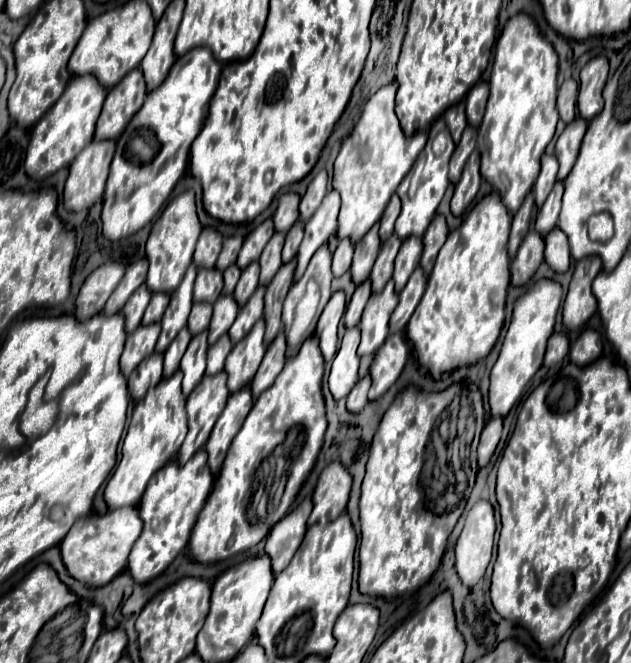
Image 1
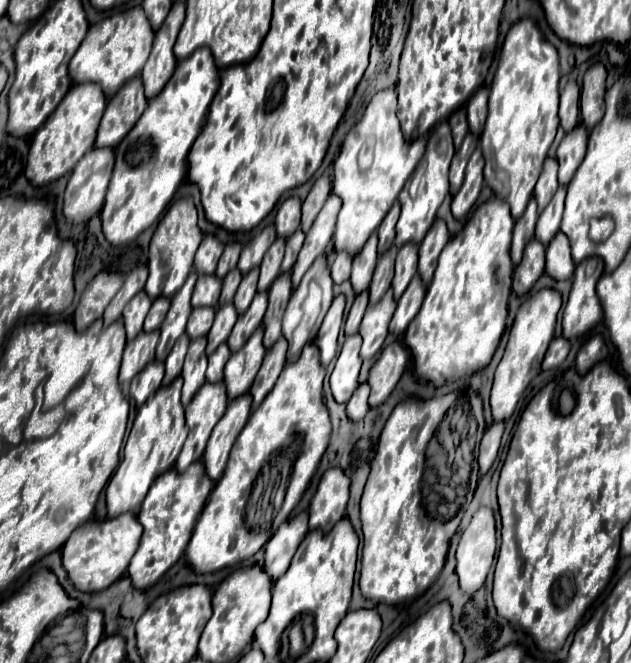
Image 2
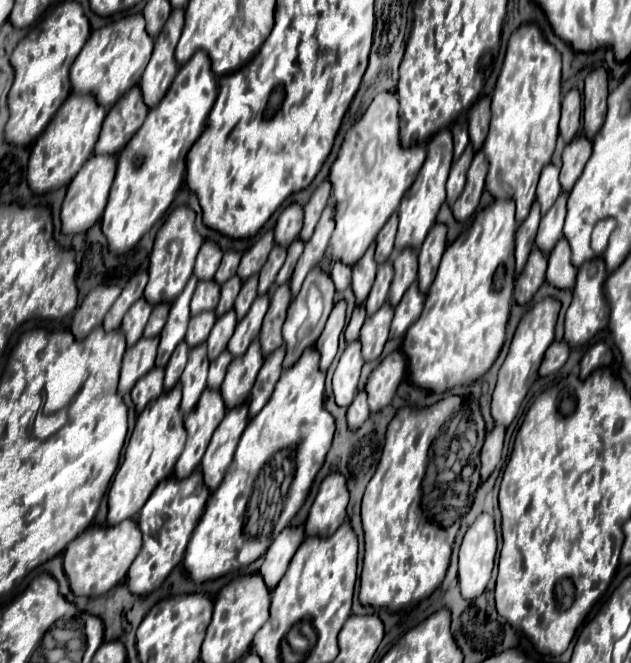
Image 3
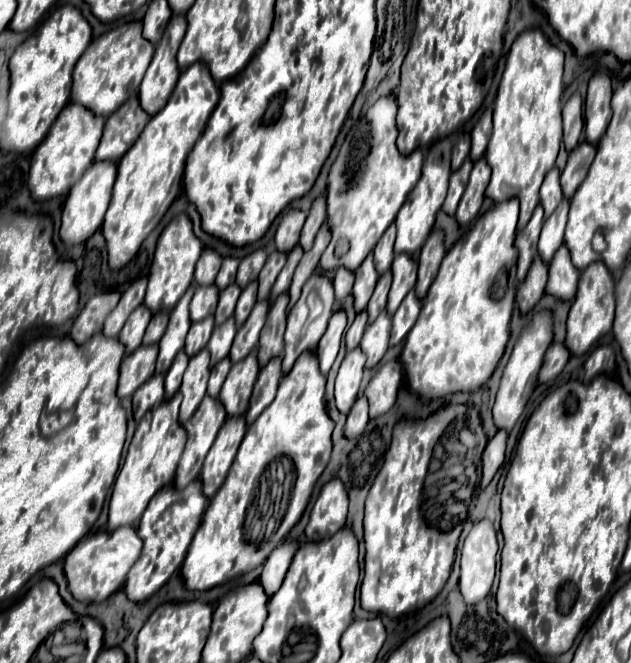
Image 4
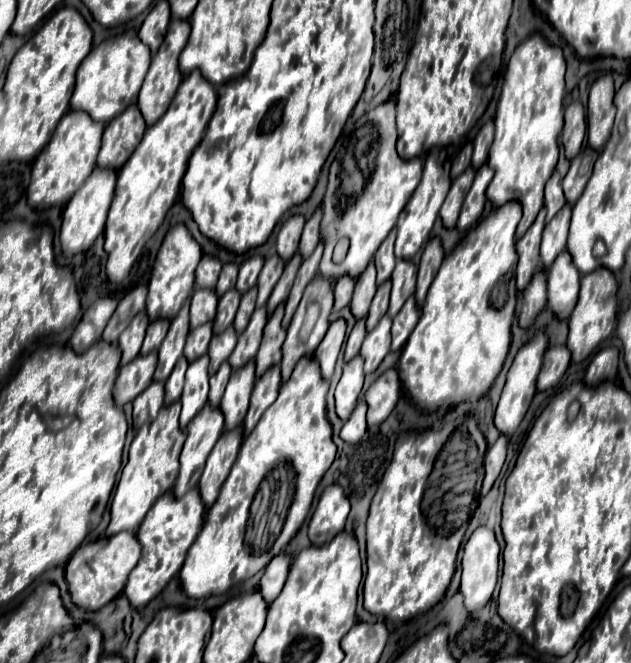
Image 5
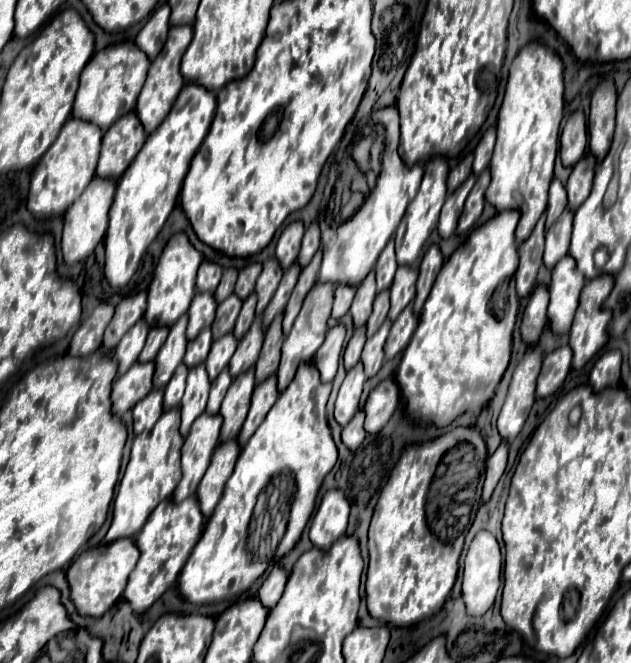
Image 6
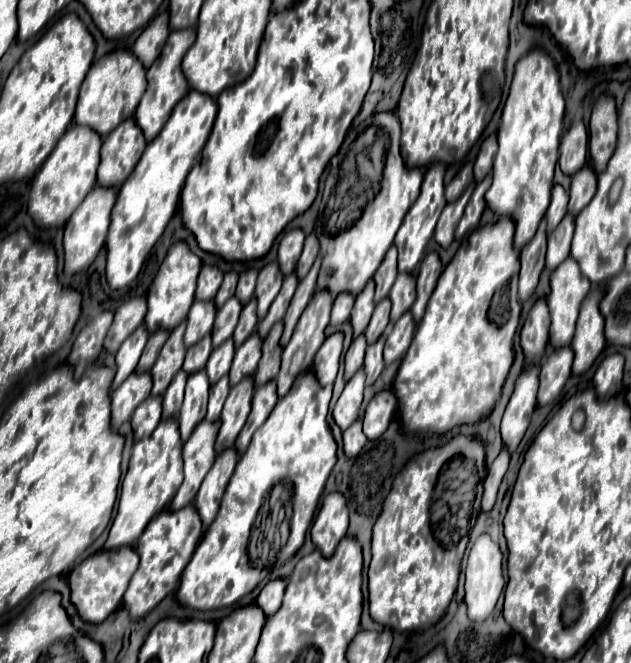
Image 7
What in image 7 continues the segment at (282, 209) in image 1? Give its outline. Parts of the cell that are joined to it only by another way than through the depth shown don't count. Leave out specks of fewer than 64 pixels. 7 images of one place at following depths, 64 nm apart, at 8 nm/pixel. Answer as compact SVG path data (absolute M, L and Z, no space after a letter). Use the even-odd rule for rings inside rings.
M290 230L284 234L284 238L280 240L278 246L278 264L280 264L280 272L284 276L292 274L296 268L296 262L302 254L302 246L304 246L304 232L302 230Z

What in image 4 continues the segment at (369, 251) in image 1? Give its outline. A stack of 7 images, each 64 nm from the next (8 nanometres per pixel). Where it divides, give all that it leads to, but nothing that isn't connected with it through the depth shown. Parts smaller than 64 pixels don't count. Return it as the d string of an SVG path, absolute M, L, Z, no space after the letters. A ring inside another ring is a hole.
M368 256L368 260L364 260L364 264L356 270L356 282L354 282L354 310L362 312L366 310L366 304L374 292L374 286L378 282L378 274L372 262L372 256Z

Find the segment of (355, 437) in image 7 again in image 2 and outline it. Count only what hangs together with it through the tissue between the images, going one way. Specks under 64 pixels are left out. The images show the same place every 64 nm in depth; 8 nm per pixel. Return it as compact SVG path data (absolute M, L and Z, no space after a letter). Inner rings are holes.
M360 384L358 390L354 392L352 400L346 404L346 412L348 412L348 418L352 422L360 422L366 416L366 412L370 410L370 406L368 406L368 394L370 394L368 384Z

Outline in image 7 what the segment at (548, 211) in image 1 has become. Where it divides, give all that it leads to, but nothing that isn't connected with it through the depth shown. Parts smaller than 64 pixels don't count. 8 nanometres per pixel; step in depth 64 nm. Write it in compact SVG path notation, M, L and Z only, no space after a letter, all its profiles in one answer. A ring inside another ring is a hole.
M568 214L568 216L564 216L564 220L556 228L556 232L552 232L548 236L548 254L546 254L548 270L556 270L558 264L562 264L570 256L572 234L574 234L574 218Z

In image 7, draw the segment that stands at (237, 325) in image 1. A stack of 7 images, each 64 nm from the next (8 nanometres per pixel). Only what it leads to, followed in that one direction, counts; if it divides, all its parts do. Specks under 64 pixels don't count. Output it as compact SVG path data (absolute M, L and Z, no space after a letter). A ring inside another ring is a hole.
M252 334L238 350L230 368L230 386L236 386L242 378L246 376L254 376L256 368L258 368L258 360L260 360L260 346L262 340L258 338L258 334Z

